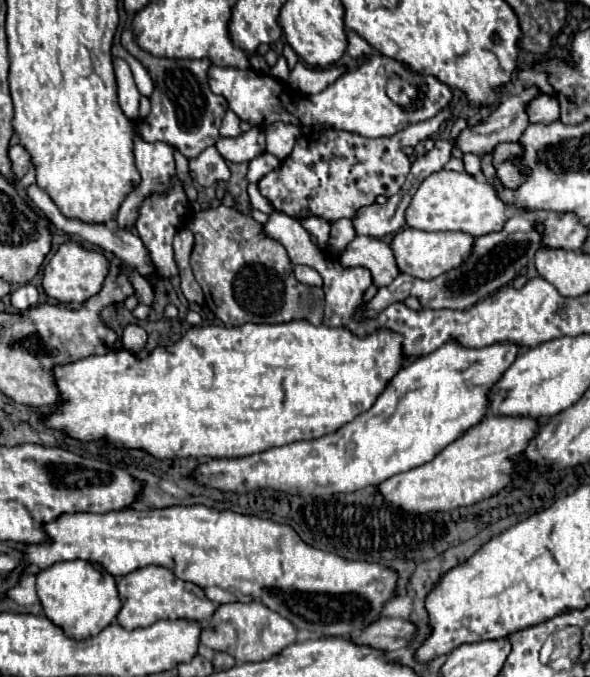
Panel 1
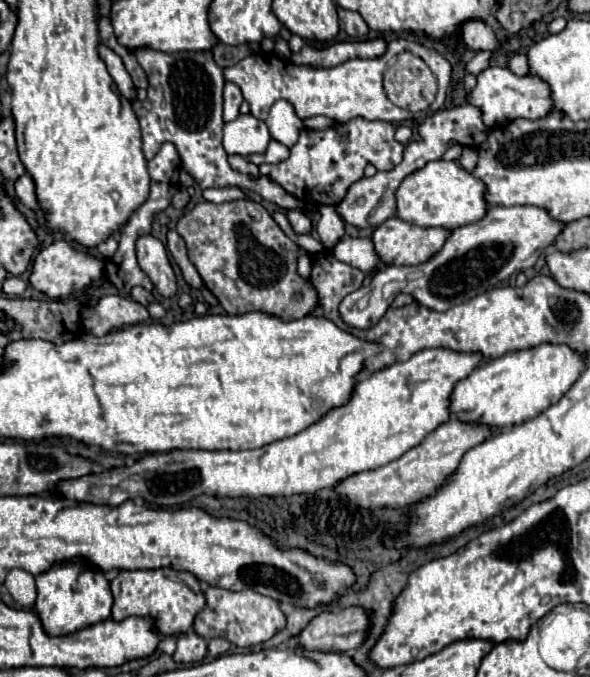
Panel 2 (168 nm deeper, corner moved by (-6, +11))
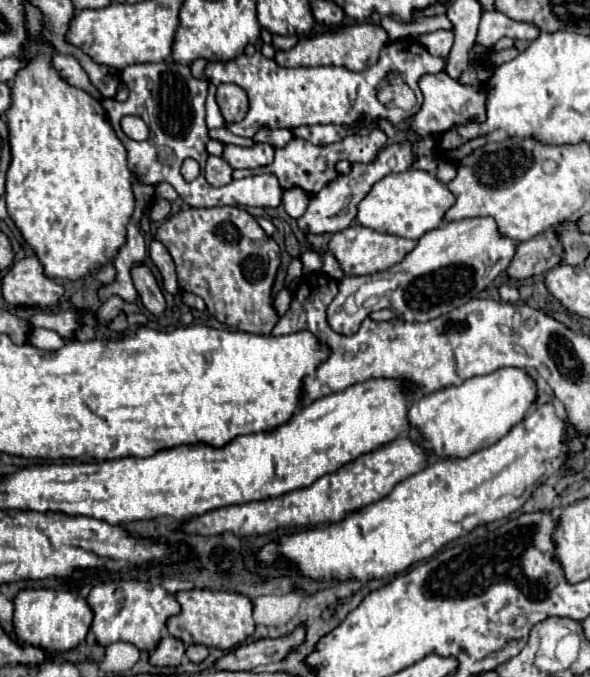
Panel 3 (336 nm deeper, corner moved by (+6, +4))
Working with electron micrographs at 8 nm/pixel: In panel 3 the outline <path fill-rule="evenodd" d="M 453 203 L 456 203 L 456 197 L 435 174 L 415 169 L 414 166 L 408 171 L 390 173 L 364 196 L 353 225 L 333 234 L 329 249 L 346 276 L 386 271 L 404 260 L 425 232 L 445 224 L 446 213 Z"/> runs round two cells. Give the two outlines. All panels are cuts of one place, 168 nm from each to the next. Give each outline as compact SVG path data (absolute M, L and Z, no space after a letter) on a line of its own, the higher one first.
M415 169L390 173L373 185L368 195L358 205L356 222L382 233L391 233L405 239L417 240L432 228L445 224L449 207L456 203L456 197L435 174Z
M355 221L348 229L333 234L329 241L329 249L339 261L346 276L363 276L386 271L396 263L400 263L401 260L404 260L405 255L409 255L409 252L416 248L416 244L417 240L405 239L391 233L382 233L364 227Z

